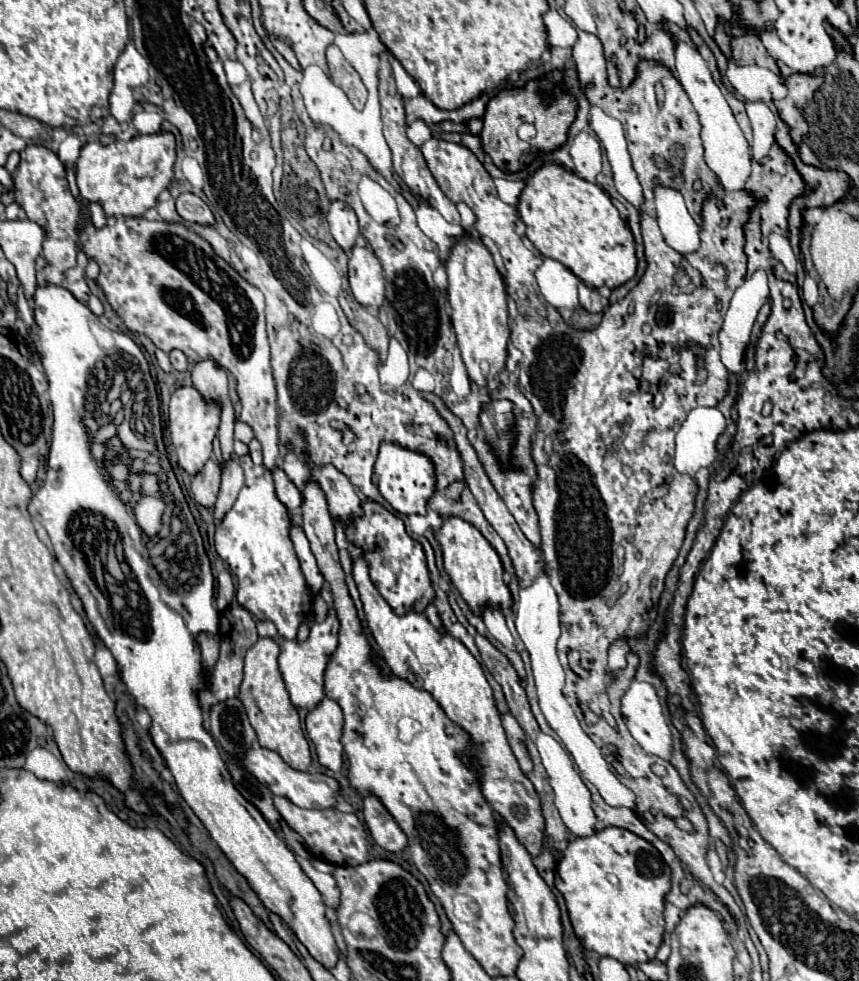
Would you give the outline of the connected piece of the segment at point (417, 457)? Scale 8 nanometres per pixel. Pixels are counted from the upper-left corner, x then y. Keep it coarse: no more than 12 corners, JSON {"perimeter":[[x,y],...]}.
{"perimeter":[[384,441],[374,473],[402,515],[424,515],[436,467],[420,451]]}

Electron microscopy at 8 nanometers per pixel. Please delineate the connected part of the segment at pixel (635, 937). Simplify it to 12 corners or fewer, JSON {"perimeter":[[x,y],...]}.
{"perimeter":[[618,827],[558,863],[582,947],[624,965],[662,945],[670,867]]}

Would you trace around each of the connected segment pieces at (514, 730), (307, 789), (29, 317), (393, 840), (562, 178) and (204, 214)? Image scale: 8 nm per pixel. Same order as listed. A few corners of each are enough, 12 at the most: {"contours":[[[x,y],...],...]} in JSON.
{"contours":[[[510,713],[502,715],[502,725],[520,769],[532,769],[522,727]],[[250,749],[246,769],[304,809],[336,805],[340,783],[302,773],[270,749]],[[22,285],[17,292],[19,316],[30,329],[33,310],[24,296]],[[368,793],[364,821],[374,841],[386,851],[400,853],[406,833]],[[546,161],[516,209],[536,251],[590,287],[636,275],[600,185]],[[194,193],[176,199],[184,221],[204,227],[216,225],[210,207]]]}

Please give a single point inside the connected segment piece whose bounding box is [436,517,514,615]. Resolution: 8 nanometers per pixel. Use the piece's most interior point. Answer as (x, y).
(475, 569)

